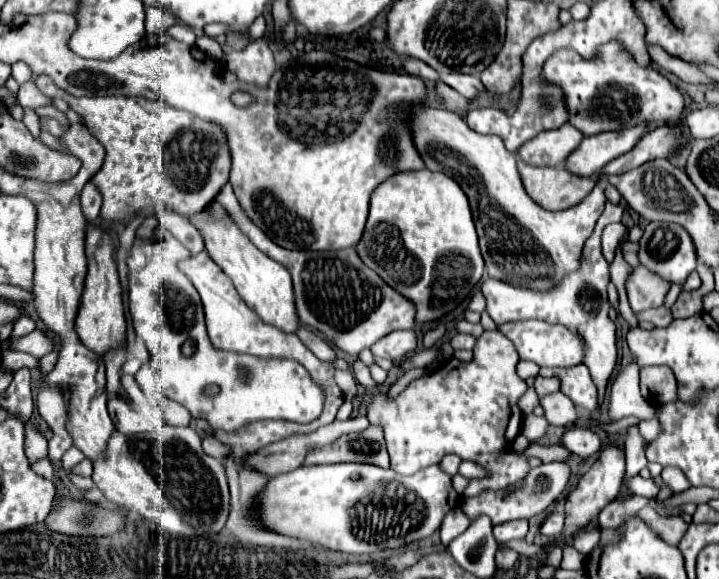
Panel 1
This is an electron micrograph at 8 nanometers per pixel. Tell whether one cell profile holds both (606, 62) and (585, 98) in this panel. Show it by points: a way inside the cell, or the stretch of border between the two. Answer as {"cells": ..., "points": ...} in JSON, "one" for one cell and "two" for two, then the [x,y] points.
{"cells":"one","points":[[593,78]]}

